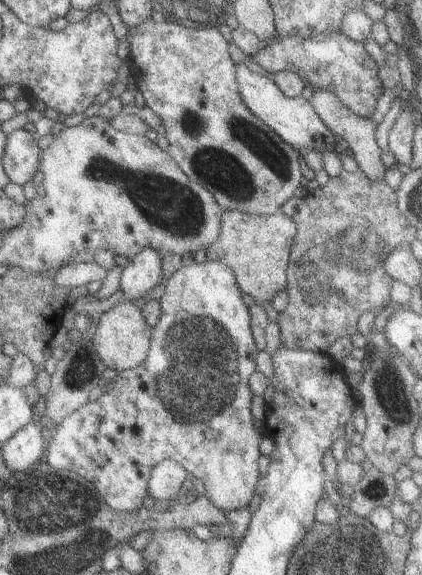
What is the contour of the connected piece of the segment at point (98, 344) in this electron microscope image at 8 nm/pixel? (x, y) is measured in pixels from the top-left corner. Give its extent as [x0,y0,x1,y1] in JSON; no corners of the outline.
[92,300,151,371]

